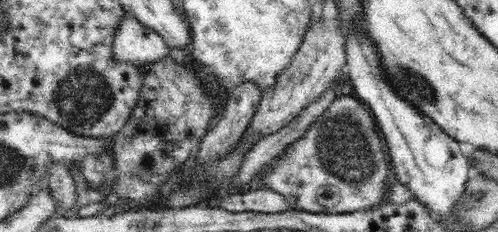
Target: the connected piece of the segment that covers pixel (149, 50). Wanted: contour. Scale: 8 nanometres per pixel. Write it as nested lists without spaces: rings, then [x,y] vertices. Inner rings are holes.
[[[127,18],[115,32],[115,60],[119,62],[133,62],[135,66],[143,68],[145,64],[153,64],[153,62],[163,62],[169,60],[169,46],[167,42],[161,38],[161,34],[157,34],[155,30],[145,28],[143,24],[139,24],[135,18]]]

